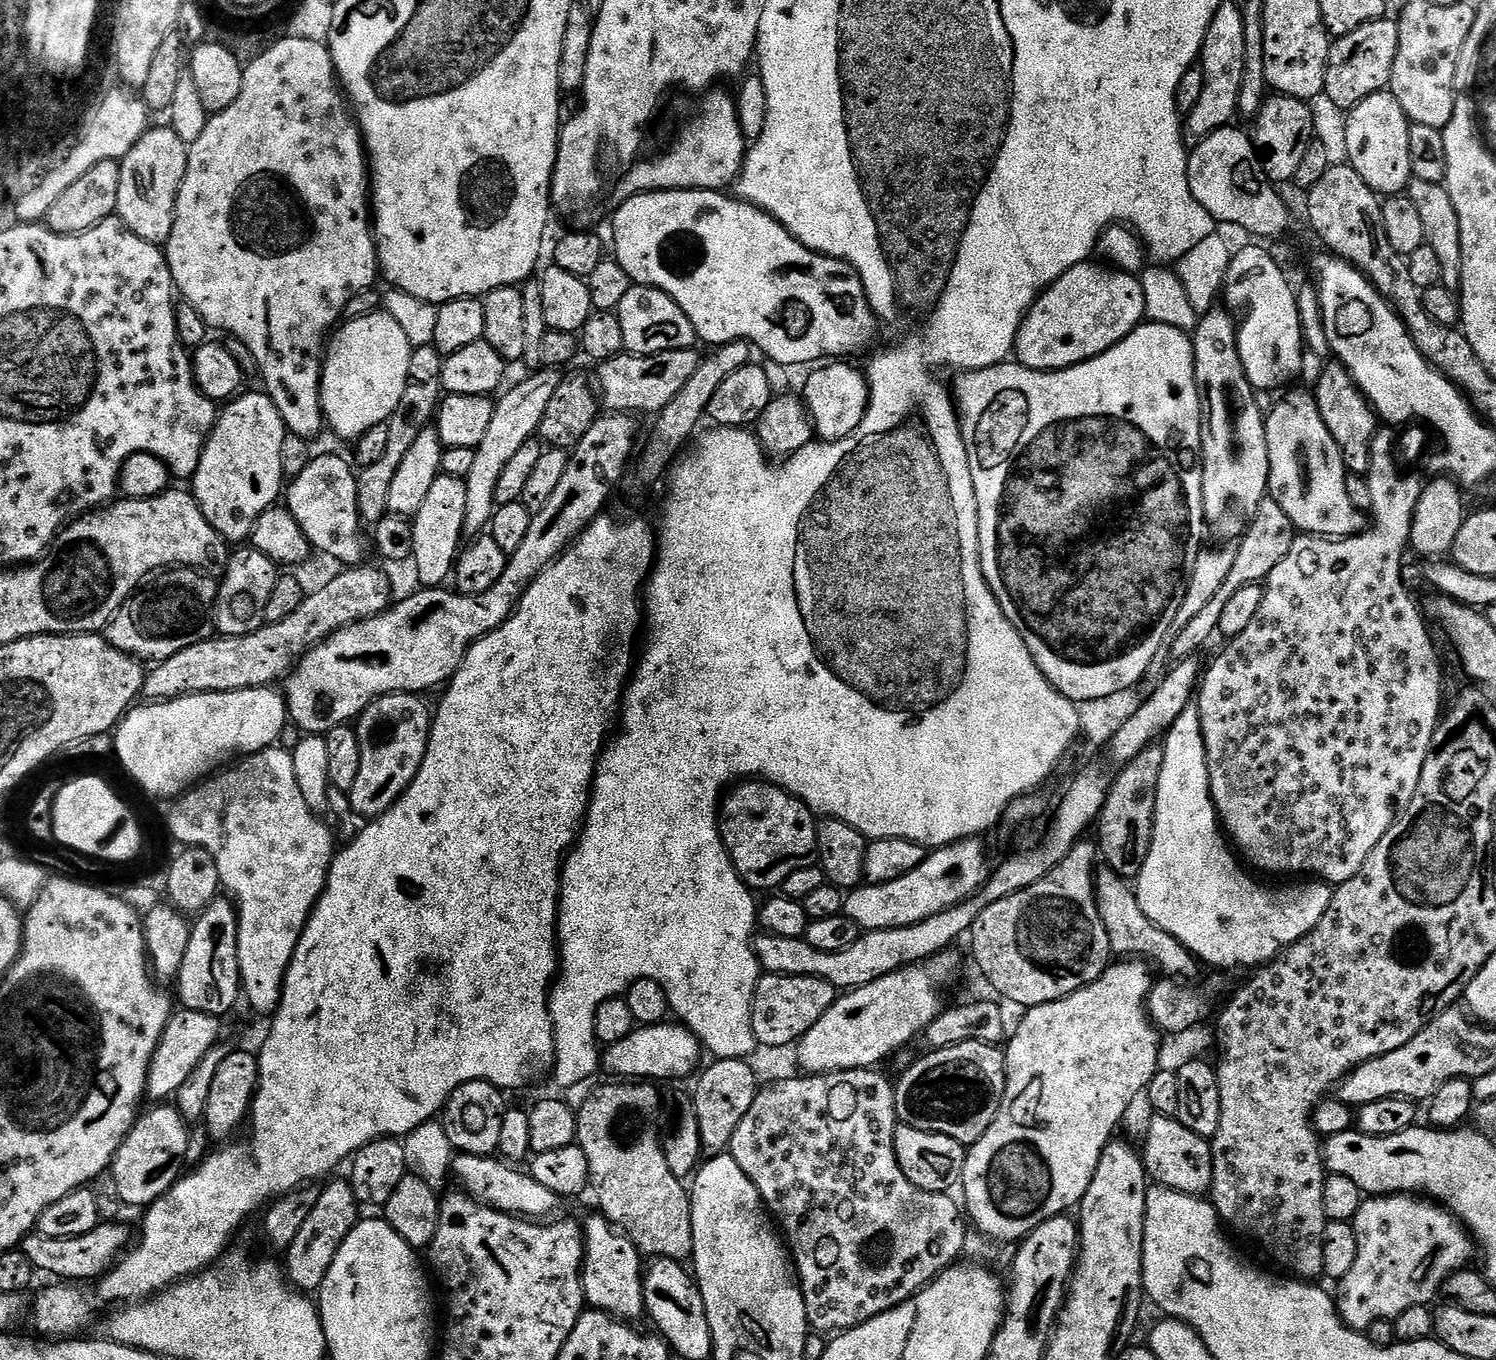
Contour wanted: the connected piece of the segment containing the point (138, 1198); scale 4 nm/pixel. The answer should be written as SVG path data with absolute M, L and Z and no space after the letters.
M152 1106L152 1109L146 1112L128 1131L128 1136L112 1160L110 1169L118 1186L118 1194L129 1209L131 1207L140 1208L139 1210L147 1209L148 1205L162 1198L162 1194L166 1194L175 1186L186 1168L184 1155L189 1125L180 1111L175 1106Z

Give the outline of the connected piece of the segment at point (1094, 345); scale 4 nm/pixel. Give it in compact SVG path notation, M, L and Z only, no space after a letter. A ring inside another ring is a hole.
M1085 262L1066 270L1062 278L1055 280L1033 300L1016 335L1014 356L1019 363L1028 368L1037 368L1040 372L1080 364L1083 360L1101 356L1103 352L1122 342L1122 338L1130 335L1145 319L1146 300L1143 298L1141 281L1131 272L1118 272L1103 263L1092 263Z

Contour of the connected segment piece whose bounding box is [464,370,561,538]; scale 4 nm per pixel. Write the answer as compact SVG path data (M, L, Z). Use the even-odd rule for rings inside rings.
M536 370L525 380L520 380L508 393L495 401L494 418L490 418L490 426L482 437L482 442L476 447L474 467L464 480L466 486L466 518L464 519L464 536L475 538L485 531L492 523L492 516L496 513L496 487L498 478L502 478L502 470L510 463L510 458L518 454L521 446L526 446L528 440L533 439L540 431L542 414L546 414L546 406L554 390L558 390L561 373L556 370Z

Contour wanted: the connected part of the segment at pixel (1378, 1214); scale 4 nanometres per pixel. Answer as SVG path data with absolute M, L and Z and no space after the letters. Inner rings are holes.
M1397 1194L1394 1196L1372 1196L1365 1199L1363 1206L1358 1210L1355 1220L1351 1221L1354 1234L1358 1238L1358 1258L1354 1262L1354 1266L1350 1270L1350 1274L1346 1274L1344 1279L1339 1281L1340 1296L1335 1297L1336 1308L1340 1311L1340 1317L1344 1320L1349 1328L1357 1330L1366 1330L1370 1326L1374 1326L1374 1322L1379 1320L1395 1320L1398 1314L1402 1314L1402 1310L1410 1310L1410 1306L1415 1304L1431 1305L1432 1299L1437 1295L1441 1295L1444 1284L1448 1277L1452 1276L1460 1269L1469 1267L1473 1263L1472 1252L1474 1256L1474 1241L1467 1228L1448 1211L1447 1208L1427 1199L1421 1198L1416 1194Z

